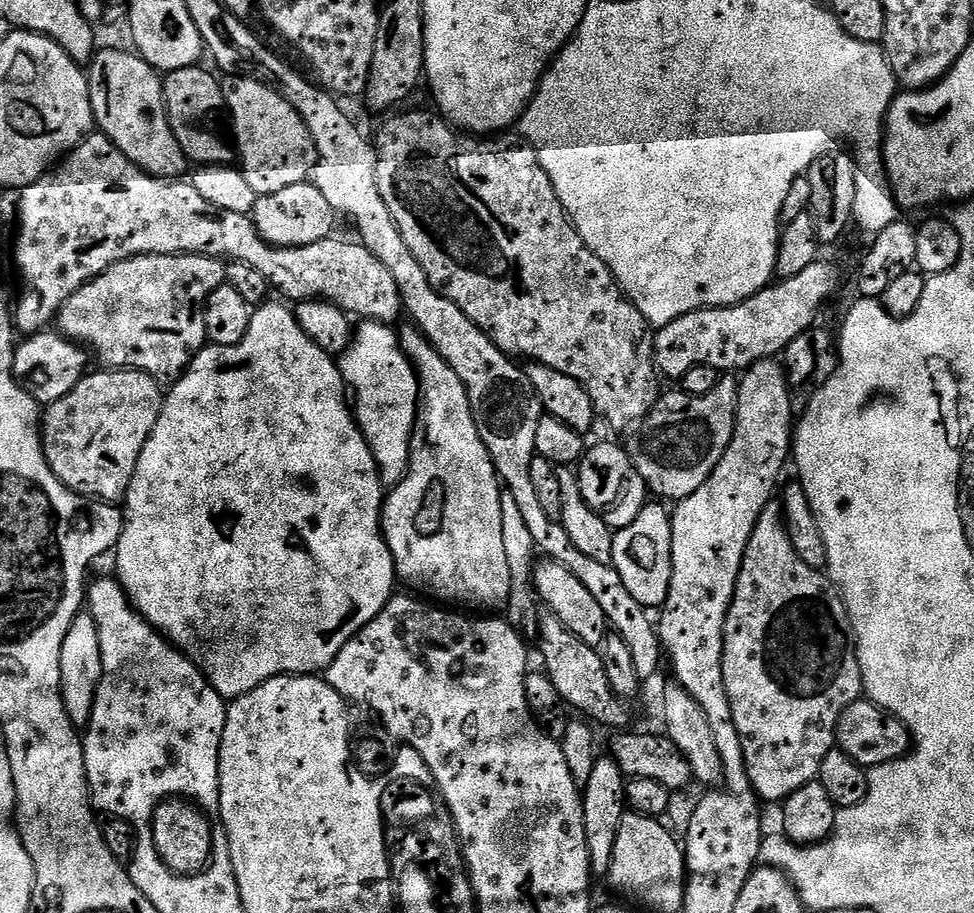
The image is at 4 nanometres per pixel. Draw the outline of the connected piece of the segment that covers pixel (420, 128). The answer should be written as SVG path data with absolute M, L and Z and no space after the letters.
M435 111L432 112L404 112L401 116L386 121L381 126L380 133L374 136L378 190L382 193L382 202L386 202L402 238L406 238L410 254L418 258L422 270L426 270L436 289L445 298L455 302L458 310L462 310L462 314L466 314L466 318L470 318L470 322L482 329L502 351L513 358L525 356L525 361L550 366L550 370L558 370L558 374L566 374L574 378L574 382L584 385L586 394L590 394L594 402L597 417L601 421L605 420L610 427L631 429L639 425L662 395L662 377L656 367L656 351L652 345L654 329L624 295L619 282L604 265L602 258L594 255L586 246L586 242L582 242L578 230L573 226L554 190L554 182L550 182L550 174L542 170L535 148L527 142L515 144L512 140L500 140L504 138L481 138L479 135L469 134L449 124Z

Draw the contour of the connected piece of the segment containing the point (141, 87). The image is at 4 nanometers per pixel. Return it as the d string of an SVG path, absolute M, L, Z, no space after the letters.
M101 47L87 65L86 75L95 127L107 136L115 148L122 150L122 154L126 154L130 162L158 180L175 181L183 177L180 175L184 171L189 171L190 161L182 146L178 146L178 138L174 138L174 130L168 121L168 112L164 108L164 81L157 69L151 68L135 51L123 52L120 48Z

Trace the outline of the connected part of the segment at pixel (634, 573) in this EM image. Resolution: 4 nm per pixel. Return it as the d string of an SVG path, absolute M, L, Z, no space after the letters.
M660 502L645 503L638 518L634 518L630 526L619 529L612 538L612 567L618 570L618 574L622 574L626 590L630 590L630 594L638 598L641 606L649 610L663 608L666 594L670 592L672 518L669 509L663 506Z

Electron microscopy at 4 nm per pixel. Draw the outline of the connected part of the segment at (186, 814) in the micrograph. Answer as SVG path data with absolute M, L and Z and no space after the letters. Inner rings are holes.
M176 792L162 798L152 815L152 845L156 847L158 858L166 866L166 870L179 874L180 880L196 880L196 876L206 874L208 855L210 854L210 838L201 834L212 824L212 810L200 804L196 796L188 796L188 792ZM200 832L200 836L198 835Z

